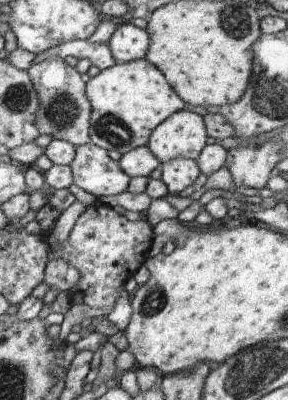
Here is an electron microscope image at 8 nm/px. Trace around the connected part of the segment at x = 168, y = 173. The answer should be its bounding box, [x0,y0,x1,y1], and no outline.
[161,158,200,195]

